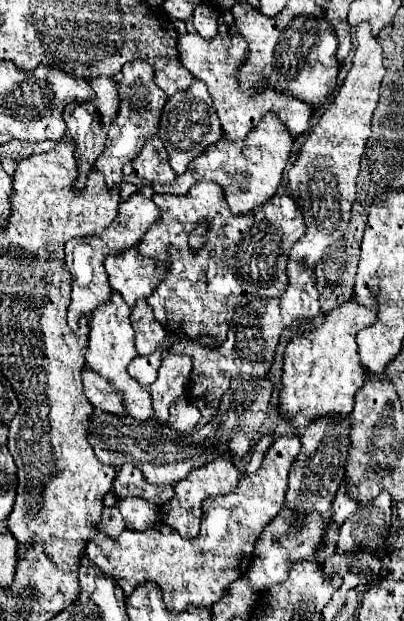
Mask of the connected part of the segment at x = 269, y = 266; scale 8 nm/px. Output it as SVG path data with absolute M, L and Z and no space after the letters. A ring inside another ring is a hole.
M198 182L192 186L188 194L172 196L172 194L154 194L152 200L156 206L160 206L160 222L154 222L148 232L144 234L138 250L142 256L152 256L158 260L170 258L170 270L166 278L160 282L160 286L146 298L150 304L156 320L164 326L166 332L176 332L180 338L198 338L202 334L216 338L218 342L224 342L224 336L228 332L234 308L240 304L246 304L250 296L280 296L286 290L286 264L290 248L296 240L304 236L304 216L300 206L296 206L292 194L288 194L286 186L280 186L278 194L264 202L264 206L258 206L252 210L252 214L232 214L228 210L228 204L224 202L224 190L220 184L214 182ZM208 218L210 220L210 232L206 246L194 256L188 250L188 234L196 226L198 220Z

